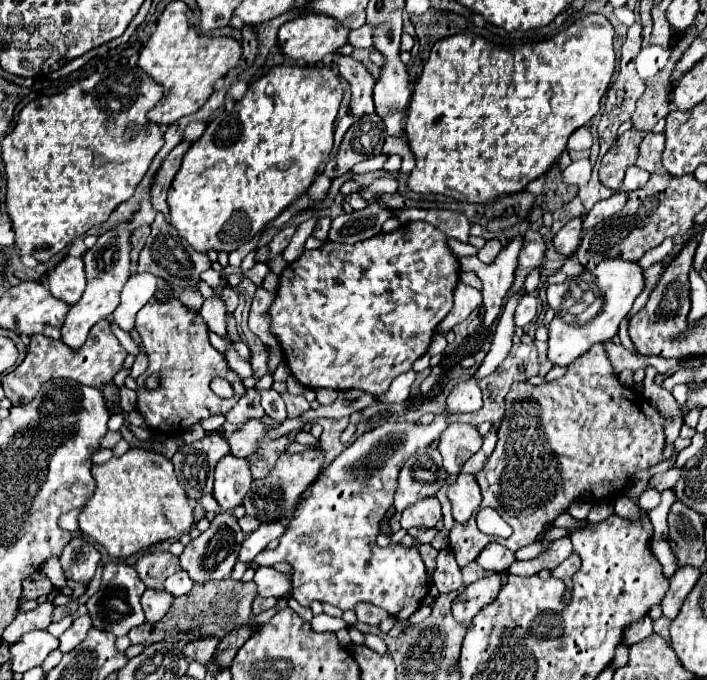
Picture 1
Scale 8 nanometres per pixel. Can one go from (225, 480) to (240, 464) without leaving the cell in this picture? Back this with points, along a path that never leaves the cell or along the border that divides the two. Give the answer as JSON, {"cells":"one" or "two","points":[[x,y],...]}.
{"cells":"one","points":[[238,476]]}

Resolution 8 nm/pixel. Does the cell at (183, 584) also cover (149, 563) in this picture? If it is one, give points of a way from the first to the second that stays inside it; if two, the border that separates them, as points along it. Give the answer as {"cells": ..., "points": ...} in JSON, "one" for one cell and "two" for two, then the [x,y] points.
{"cells":"two","points":[[163,589],[163,585],[166,581],[166,578],[169,578],[170,576],[172,576],[172,574],[176,574],[176,572],[181,572],[182,570]]}

